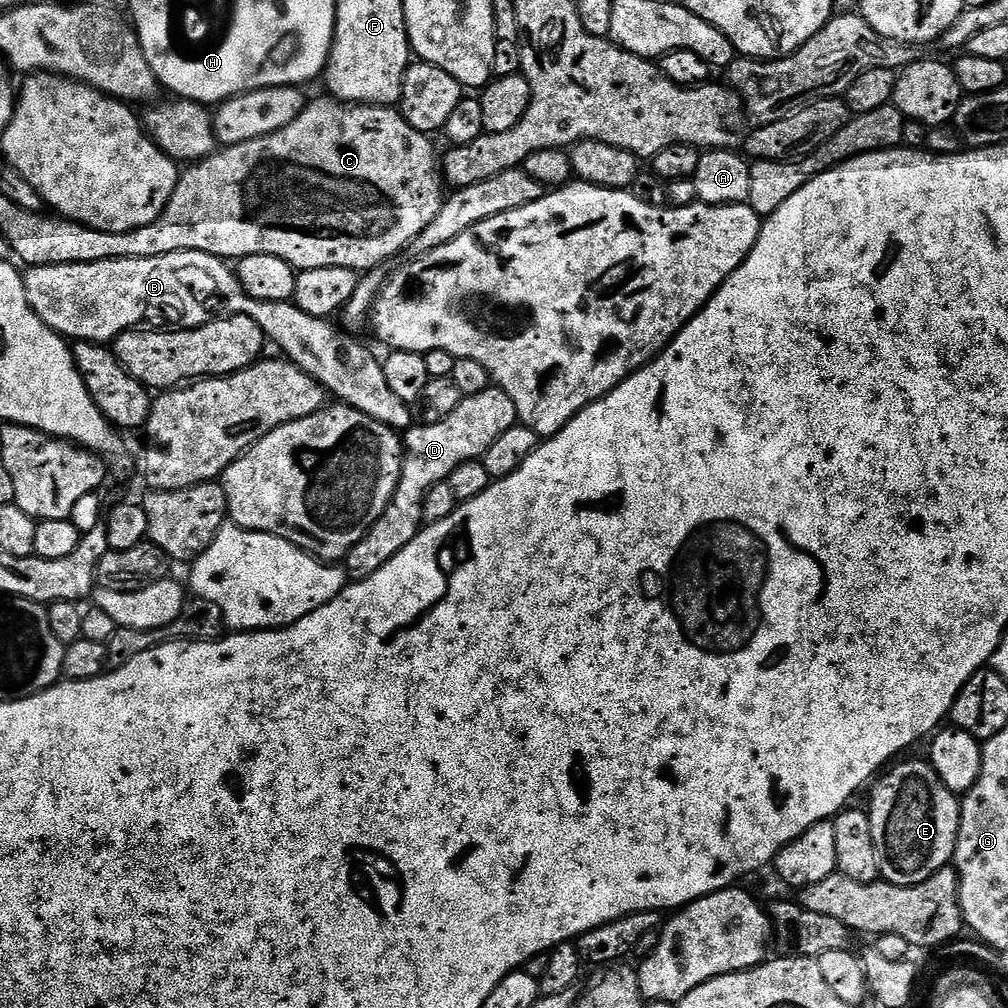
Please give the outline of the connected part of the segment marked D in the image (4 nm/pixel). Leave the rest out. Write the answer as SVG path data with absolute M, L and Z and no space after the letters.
M493 386L482 390L482 394L466 396L458 410L454 410L454 414L450 414L450 418L443 422L434 426L416 424L407 429L402 436L404 465L400 471L400 481L394 490L394 498L386 506L378 522L370 526L362 542L355 544L343 561L342 567L347 572L349 581L365 580L378 574L378 570L382 570L382 566L386 566L386 562L390 562L394 554L406 550L406 546L414 542L424 524L422 506L429 490L436 484L445 483L448 475L458 470L458 466L483 458L486 450L490 450L494 442L498 442L501 434L516 423L516 411L514 402L510 402L510 394Z

